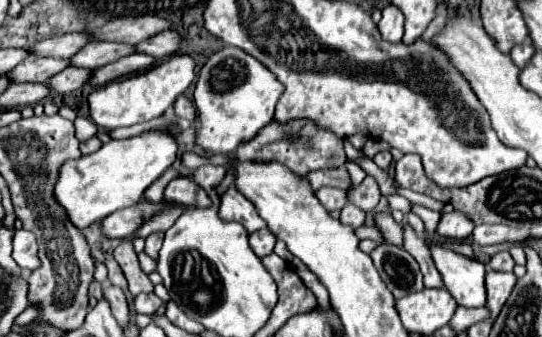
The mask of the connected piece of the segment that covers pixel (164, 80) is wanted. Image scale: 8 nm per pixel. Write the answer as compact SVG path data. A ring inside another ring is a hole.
M172 55L172 59L166 59L158 67L154 67L146 73L140 73L132 79L96 87L88 95L90 117L96 125L100 125L104 129L130 127L136 123L156 119L176 101L176 97L180 93L184 93L190 87L192 79L194 79L194 59L190 55Z

